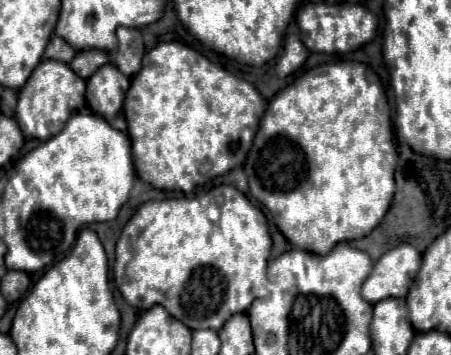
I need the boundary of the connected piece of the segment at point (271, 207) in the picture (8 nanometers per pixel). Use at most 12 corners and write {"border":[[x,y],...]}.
{"border":[[312,67],[244,163],[290,245],[368,235],[396,189],[382,83]]}

